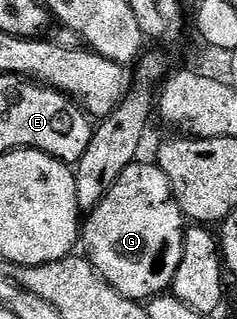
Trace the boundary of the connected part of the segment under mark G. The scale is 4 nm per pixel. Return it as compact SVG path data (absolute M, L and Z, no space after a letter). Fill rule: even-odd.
M137 162L126 166L126 170L122 170L122 174L118 178L118 182L114 182L114 186L102 198L102 202L98 202L98 206L87 213L86 219L82 224L82 248L86 253L86 258L96 267L96 274L106 281L110 286L114 286L114 290L118 290L118 294L122 294L126 298L137 302L147 302L153 296L159 296L167 293L172 287L172 279L174 274L178 274L178 262L182 262L182 250L184 249L184 233L186 231L186 217L184 211L178 206L178 202L172 193L170 182L166 178L166 174L161 170L159 164L149 162Z

